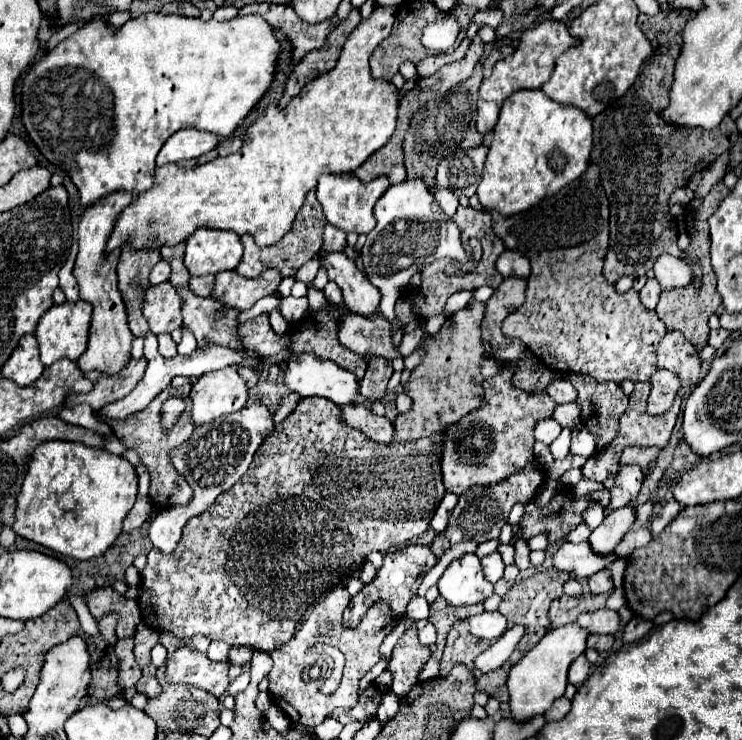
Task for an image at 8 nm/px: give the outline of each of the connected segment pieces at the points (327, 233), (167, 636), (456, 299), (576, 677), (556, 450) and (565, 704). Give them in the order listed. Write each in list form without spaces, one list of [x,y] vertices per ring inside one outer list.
[[[324,224],[324,234],[322,234],[322,252],[340,252],[346,246],[346,234],[342,230],[336,230],[336,226]]]
[[[162,631],[160,632],[160,644],[167,649],[167,658],[169,659],[182,644],[182,640],[178,640],[172,632]]]
[[[460,290],[460,292],[456,292],[456,294],[452,294],[450,298],[448,298],[448,302],[446,302],[446,306],[444,306],[444,314],[446,316],[450,316],[452,312],[458,312],[460,308],[464,308],[470,300],[472,300],[472,292],[468,292],[468,290]]]
[[[578,656],[572,666],[570,666],[570,672],[568,672],[568,682],[574,684],[574,686],[580,686],[590,674],[590,662],[586,660],[586,656]]]
[[[563,428],[560,435],[549,446],[555,460],[562,460],[570,453],[571,430]]]
[[[558,698],[546,712],[544,712],[544,718],[548,720],[548,722],[552,722],[552,720],[562,720],[566,714],[568,714],[568,710],[570,710],[570,700],[568,698]]]

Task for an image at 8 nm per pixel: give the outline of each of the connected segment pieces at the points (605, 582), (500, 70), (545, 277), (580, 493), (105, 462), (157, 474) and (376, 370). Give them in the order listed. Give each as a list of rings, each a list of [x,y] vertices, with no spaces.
[[[610,570],[596,572],[594,576],[588,578],[588,584],[590,584],[592,594],[604,594],[604,592],[612,590],[612,574],[610,574]]]
[[[544,20],[544,22],[536,24],[532,30],[526,30],[520,36],[518,48],[508,58],[498,60],[494,70],[492,70],[492,76],[488,80],[484,80],[480,86],[480,94],[478,94],[477,100],[476,128],[478,132],[488,134],[494,130],[494,126],[498,122],[500,106],[512,92],[522,90],[522,88],[540,88],[550,78],[556,58],[562,52],[566,52],[568,48],[572,48],[574,44],[576,44],[576,40],[568,34],[568,28],[564,22]]]
[[[590,164],[578,180],[526,212],[514,216],[492,212],[492,228],[506,246],[530,246],[532,274],[526,286],[526,302],[504,320],[506,336],[524,342],[528,348],[537,348],[534,355],[550,368],[566,364],[566,370],[579,370],[600,383],[650,380],[656,370],[656,348],[666,334],[666,326],[654,312],[642,306],[636,290],[618,294],[602,276],[602,260],[608,248],[608,200],[600,186],[600,168],[596,164]]]
[[[582,478],[573,488],[572,494],[574,496],[581,498],[584,497],[586,494],[589,494],[593,490],[603,490],[605,486],[602,483],[595,482],[593,480],[584,479]]]
[[[50,440],[36,446],[28,460],[28,472],[16,498],[12,530],[74,560],[102,556],[122,532],[122,522],[134,506],[138,478],[134,466],[104,448],[88,448],[80,442]]]
[[[168,386],[164,392],[160,392],[146,410],[142,410],[140,414],[132,414],[126,420],[104,420],[112,426],[112,432],[118,436],[118,440],[126,446],[138,452],[140,460],[144,462],[144,466],[148,468],[150,474],[150,500],[154,506],[158,508],[168,508],[168,506],[178,506],[178,504],[188,504],[192,498],[192,488],[188,486],[188,482],[176,474],[176,470],[172,468],[170,460],[168,460],[168,452],[170,448],[186,442],[194,430],[194,422],[190,418],[190,414],[184,414],[182,420],[174,426],[174,430],[170,430],[170,434],[162,432],[162,424],[160,424],[160,408],[162,404],[170,398],[170,396],[182,396],[180,388],[172,388]]]
[[[372,358],[368,362],[366,376],[360,382],[362,398],[366,398],[370,402],[376,402],[376,400],[380,402],[386,396],[386,386],[388,386],[388,380],[390,380],[392,372],[394,370],[390,366],[390,360],[386,360],[386,358]]]

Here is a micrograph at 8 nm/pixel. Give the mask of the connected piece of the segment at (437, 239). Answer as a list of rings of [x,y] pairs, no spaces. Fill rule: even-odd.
[[[406,180],[400,184],[392,184],[384,196],[374,206],[374,216],[378,220],[376,228],[368,234],[366,244],[362,248],[362,260],[364,270],[370,278],[370,282],[382,292],[380,312],[384,318],[392,324],[392,341],[398,346],[401,343],[403,332],[394,312],[394,304],[398,296],[406,290],[410,278],[420,272],[426,264],[438,260],[438,258],[452,258],[458,262],[466,262],[468,254],[462,248],[460,242],[460,228],[442,212],[438,202],[434,200],[434,194],[430,192],[428,184],[424,180]],[[404,220],[406,222],[406,234],[396,228],[396,224]]]

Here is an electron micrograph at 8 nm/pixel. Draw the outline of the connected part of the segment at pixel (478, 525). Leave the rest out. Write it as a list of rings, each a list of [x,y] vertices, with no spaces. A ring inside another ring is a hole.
[[[532,460],[528,466],[524,466],[524,470],[516,472],[516,474],[512,474],[492,486],[474,486],[472,490],[466,490],[460,496],[458,506],[452,512],[448,528],[430,546],[432,552],[436,554],[436,558],[440,558],[450,546],[454,546],[462,540],[474,540],[478,544],[488,542],[488,540],[498,540],[500,530],[506,524],[512,506],[514,504],[528,504],[536,496],[536,492],[544,484],[544,480],[546,480],[544,468],[536,460]]]

